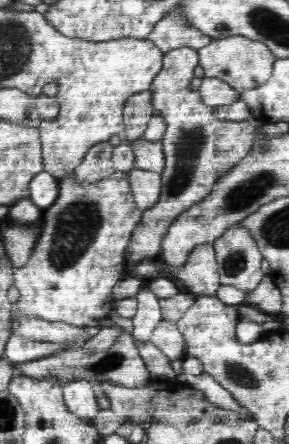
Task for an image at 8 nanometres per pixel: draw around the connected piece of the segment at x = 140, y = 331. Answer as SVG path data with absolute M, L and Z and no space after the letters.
M142 279L141 291L136 295L138 299L138 310L132 317L133 332L131 333L135 345L139 342L149 342L153 330L162 320L159 297L149 290L149 284L147 284L150 279Z

